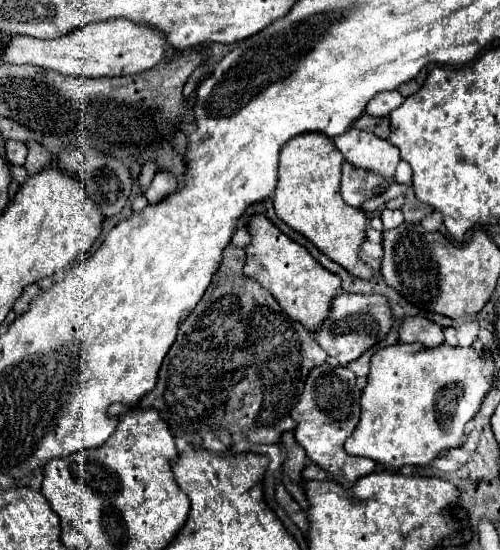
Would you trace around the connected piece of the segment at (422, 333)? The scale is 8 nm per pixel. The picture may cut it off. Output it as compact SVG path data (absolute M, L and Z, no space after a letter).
M406 316L400 324L400 342L420 342L434 348L444 342L444 336L436 322L422 316Z

